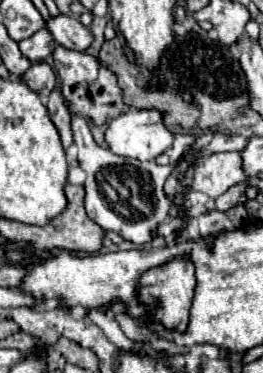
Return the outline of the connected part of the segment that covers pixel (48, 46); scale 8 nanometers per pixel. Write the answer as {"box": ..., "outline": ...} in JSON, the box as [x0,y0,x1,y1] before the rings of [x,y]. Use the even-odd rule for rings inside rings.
{"box":[20,27,56,63],"outline":[[[42,27],[38,33],[34,33],[32,37],[20,43],[22,55],[26,55],[32,63],[44,61],[54,51],[54,47],[56,47],[56,41],[54,37],[50,37],[50,31],[46,27]]]}

